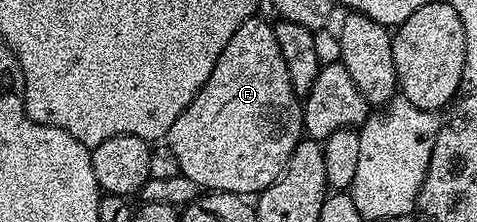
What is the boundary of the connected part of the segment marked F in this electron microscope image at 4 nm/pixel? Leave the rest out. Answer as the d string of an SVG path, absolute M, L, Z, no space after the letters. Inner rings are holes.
M260 16L247 18L238 28L238 32L234 32L234 36L230 36L230 44L226 44L226 48L222 48L222 56L218 56L218 64L214 64L214 72L210 72L210 80L206 80L206 84L202 84L202 88L194 96L192 103L182 112L182 116L178 116L178 120L174 120L174 124L170 124L166 135L166 145L174 152L174 160L178 160L181 174L194 180L194 184L198 184L208 192L223 192L241 196L259 195L261 190L278 180L278 176L286 168L294 148L302 140L304 134L304 111L301 99L290 84L290 72L286 72L286 60L282 60L282 48L278 48L278 40L272 31L273 23L271 21L263 22L262 18Z

